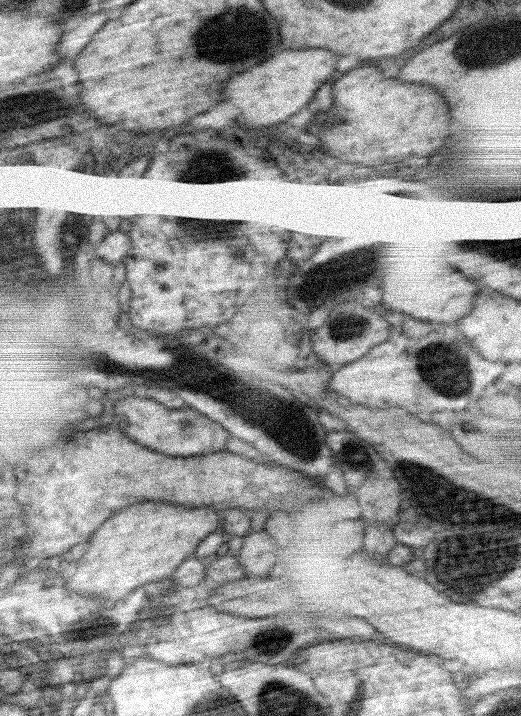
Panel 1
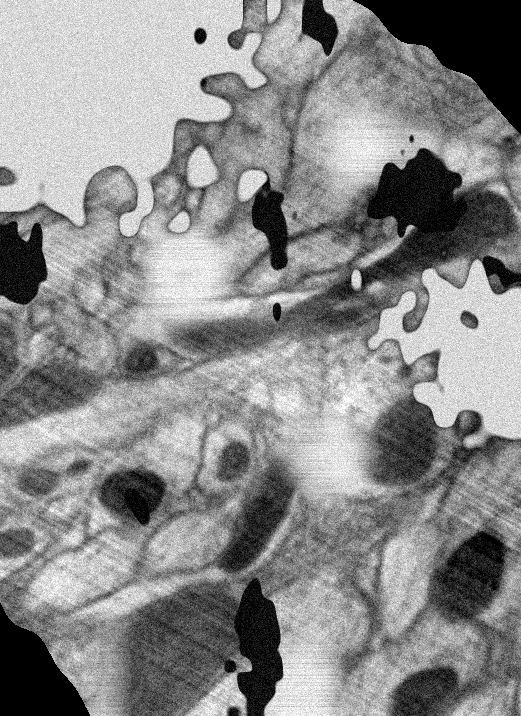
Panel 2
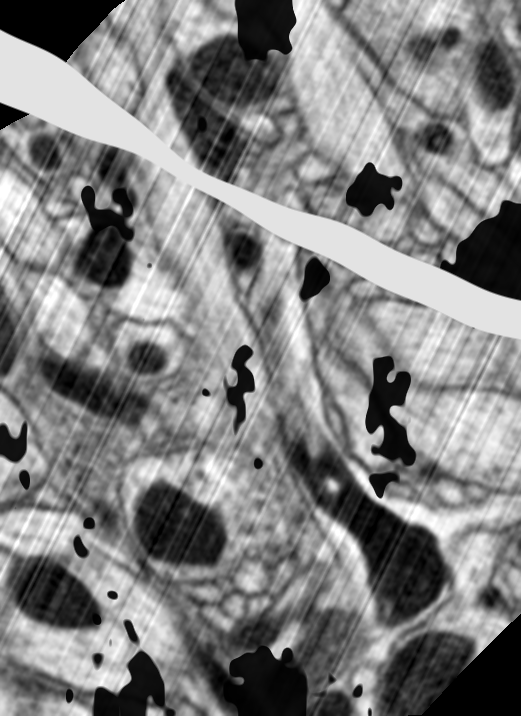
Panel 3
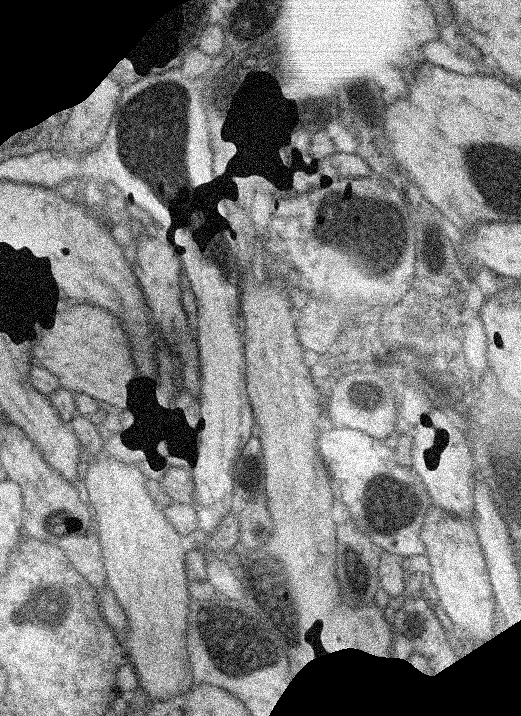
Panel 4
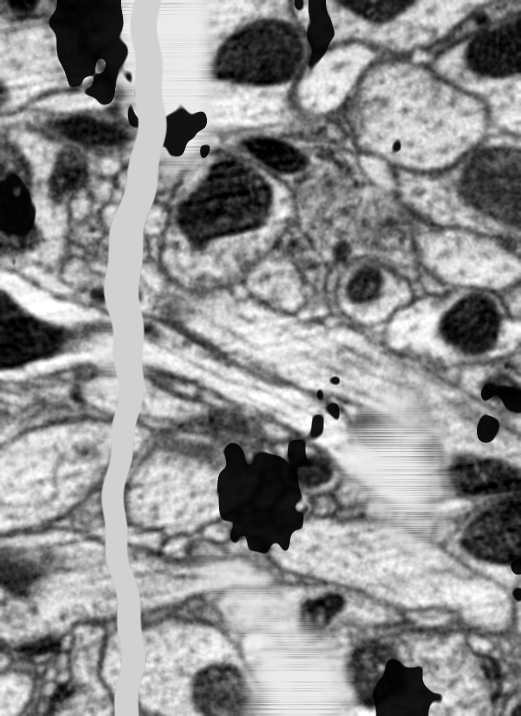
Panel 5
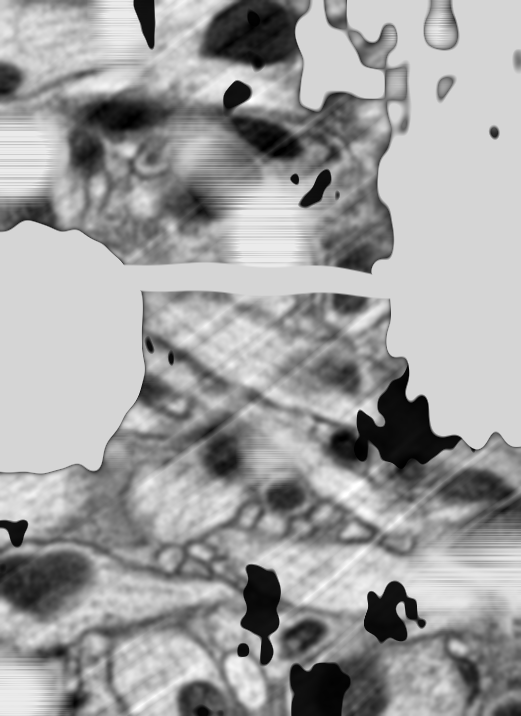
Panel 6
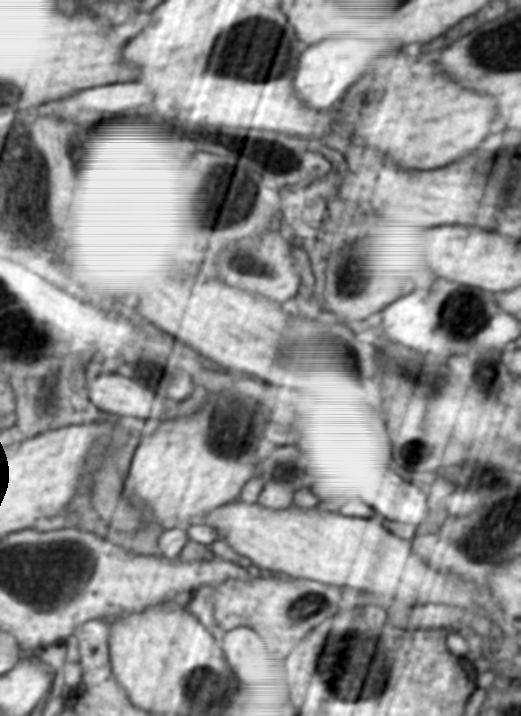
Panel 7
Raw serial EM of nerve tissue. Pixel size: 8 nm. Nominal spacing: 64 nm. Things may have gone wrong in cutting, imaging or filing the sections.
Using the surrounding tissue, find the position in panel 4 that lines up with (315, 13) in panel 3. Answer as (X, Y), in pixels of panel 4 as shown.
(147, 668)

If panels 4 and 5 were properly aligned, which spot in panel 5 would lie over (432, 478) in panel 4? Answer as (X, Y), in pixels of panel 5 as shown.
(469, 279)

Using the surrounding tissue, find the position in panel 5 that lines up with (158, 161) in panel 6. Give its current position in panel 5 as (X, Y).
(171, 177)

